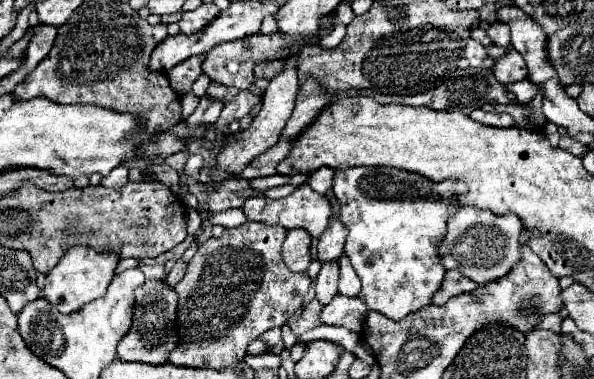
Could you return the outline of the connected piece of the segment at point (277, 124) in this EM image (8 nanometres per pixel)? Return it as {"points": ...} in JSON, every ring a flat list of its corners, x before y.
{"points":[[294,59,286,65,286,71,280,73,278,77,274,77,262,97,262,107,260,107,260,113,258,117,254,117,254,121,250,123,250,127,238,135,228,135,222,151,218,153,218,167,214,169,212,173,212,181,222,181,222,179,228,179,232,175,238,175,252,159,256,159,260,153,264,153,266,149,270,149,272,145,276,145,276,141,280,139,282,135,282,129,288,121,288,117,292,115,292,109,294,109,294,101,296,101,296,95,298,95,298,77,296,77,296,63]]}

